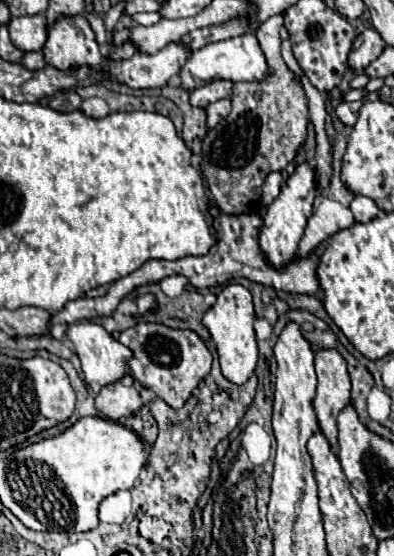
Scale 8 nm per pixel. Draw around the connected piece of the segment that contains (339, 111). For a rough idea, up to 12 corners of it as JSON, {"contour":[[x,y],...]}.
{"contour":[[369,93],[361,101],[341,103],[335,109],[343,125],[353,127],[361,105],[369,101]]}

